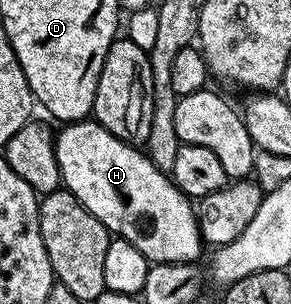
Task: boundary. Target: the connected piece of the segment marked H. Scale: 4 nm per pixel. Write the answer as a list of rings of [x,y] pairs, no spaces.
[[[95,119],[73,121],[61,129],[64,130],[57,132],[55,138],[63,188],[74,194],[82,207],[86,207],[90,215],[94,215],[108,228],[109,234],[115,235],[119,240],[134,243],[134,247],[138,247],[138,251],[142,251],[142,255],[146,255],[150,263],[182,264],[201,260],[202,238],[197,210],[188,196],[172,181],[171,176],[163,173],[153,163],[147,152],[118,139]]]

